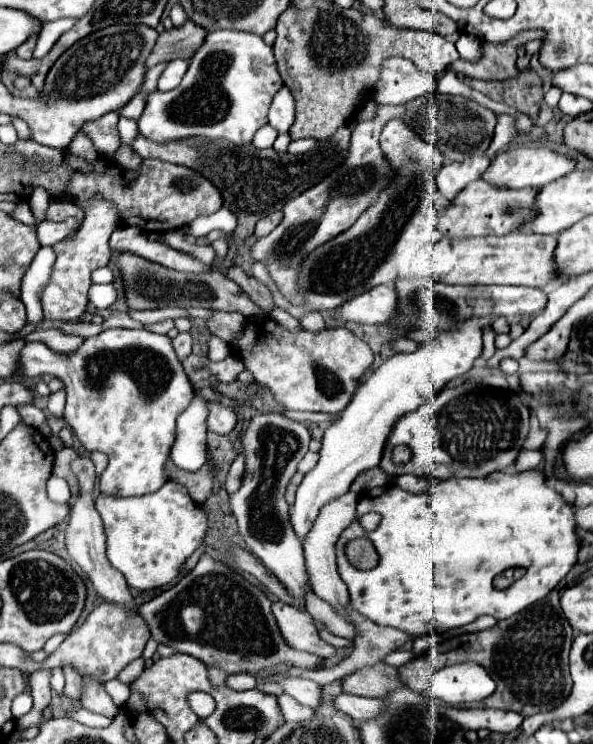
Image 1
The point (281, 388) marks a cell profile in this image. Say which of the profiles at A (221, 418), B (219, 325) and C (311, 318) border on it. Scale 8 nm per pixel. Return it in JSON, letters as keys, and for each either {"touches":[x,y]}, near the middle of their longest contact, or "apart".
{"A":"apart","B":{"touches":[239,332]},"C":{"touches":[314,331]}}

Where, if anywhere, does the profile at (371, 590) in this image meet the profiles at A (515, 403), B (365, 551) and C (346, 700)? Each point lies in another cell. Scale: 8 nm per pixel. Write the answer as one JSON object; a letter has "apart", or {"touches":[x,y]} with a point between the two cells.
{"A":{"touches":[470,476]},"B":{"touches":[371,543]},"C":"apart"}

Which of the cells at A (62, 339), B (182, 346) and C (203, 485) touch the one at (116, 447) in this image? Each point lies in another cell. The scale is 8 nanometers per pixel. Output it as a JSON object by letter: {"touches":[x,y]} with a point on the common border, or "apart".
{"A":{"touches":[54,349]},"B":{"touches":[175,351]},"C":{"touches":[165,472]}}

